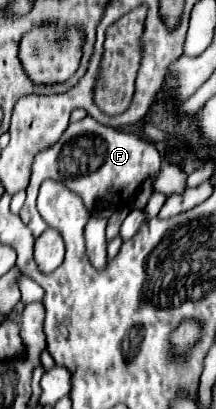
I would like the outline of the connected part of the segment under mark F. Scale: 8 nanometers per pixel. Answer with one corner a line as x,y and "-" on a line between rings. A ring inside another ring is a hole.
86,116
84,120
70,124
52,148
42,150
34,156
30,182
26,188
26,202
20,210
20,218
32,230
34,238
38,238
46,230
46,223
36,207
36,199
40,184
48,178
62,182
68,190
78,194
86,210
92,212
98,202
130,202
136,190
142,186
142,182
160,170
160,162
162,158
154,142
130,132
120,132
112,126
96,122
92,116

